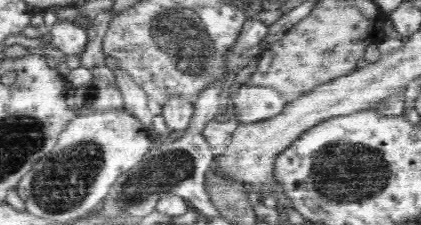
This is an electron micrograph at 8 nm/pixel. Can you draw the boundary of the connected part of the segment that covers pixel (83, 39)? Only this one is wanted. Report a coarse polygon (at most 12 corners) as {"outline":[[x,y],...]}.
{"outline":[[58,21],[50,43],[65,55],[81,55],[88,33]]}

